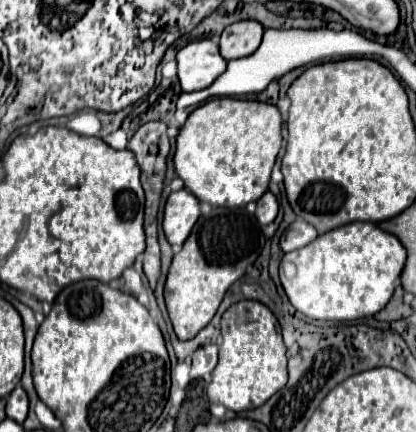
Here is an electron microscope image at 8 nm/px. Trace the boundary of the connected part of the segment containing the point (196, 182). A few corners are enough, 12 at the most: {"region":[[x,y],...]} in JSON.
{"region":[[219,97],[177,135],[203,203],[243,207],[281,149],[275,105]]}

